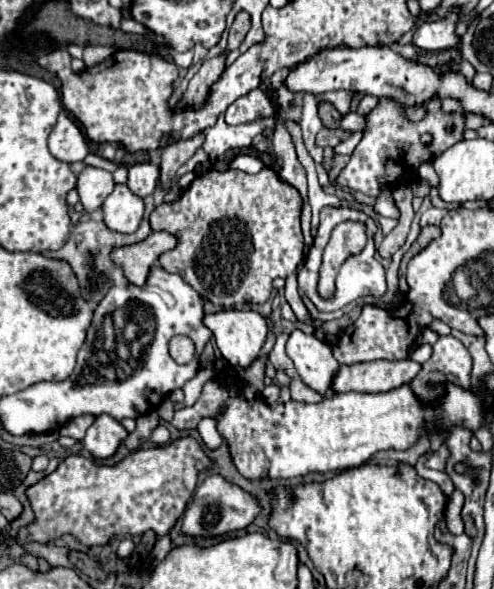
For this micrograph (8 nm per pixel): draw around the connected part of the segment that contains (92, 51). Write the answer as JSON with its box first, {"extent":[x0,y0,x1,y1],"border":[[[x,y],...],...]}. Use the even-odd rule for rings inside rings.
{"extent":[83,45,113,67],"border":[[[87,45],[83,53],[83,61],[87,67],[95,67],[97,63],[103,63],[107,57],[113,55],[113,47],[99,47],[99,45]]]}

